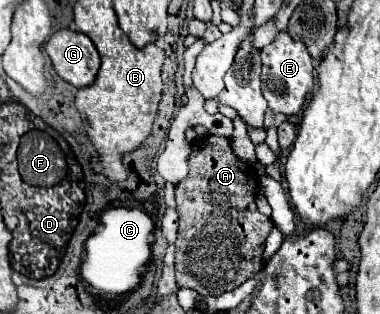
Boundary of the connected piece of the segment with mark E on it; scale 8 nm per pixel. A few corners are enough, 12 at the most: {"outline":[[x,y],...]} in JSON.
{"outline":[[286,31],[260,51],[262,95],[298,115],[316,89],[306,45]]}

